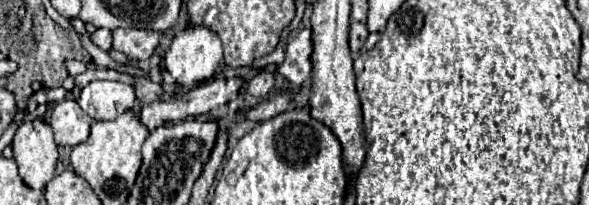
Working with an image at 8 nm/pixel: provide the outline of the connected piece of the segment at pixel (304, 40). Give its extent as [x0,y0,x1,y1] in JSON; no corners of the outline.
[278,28,312,86]

